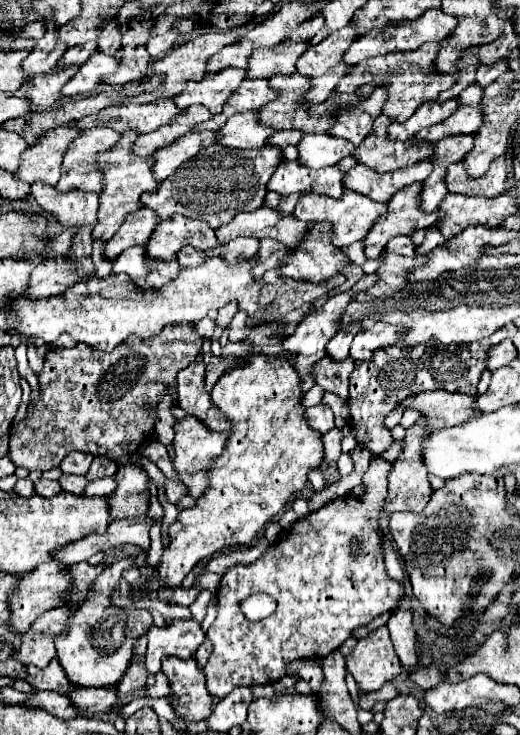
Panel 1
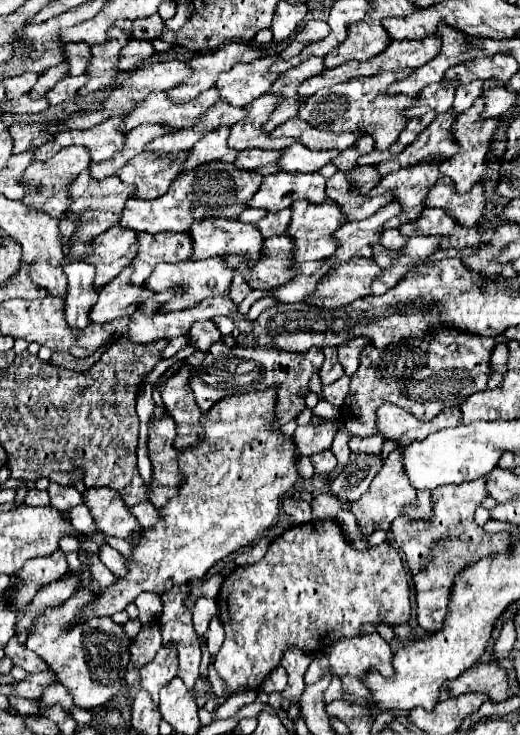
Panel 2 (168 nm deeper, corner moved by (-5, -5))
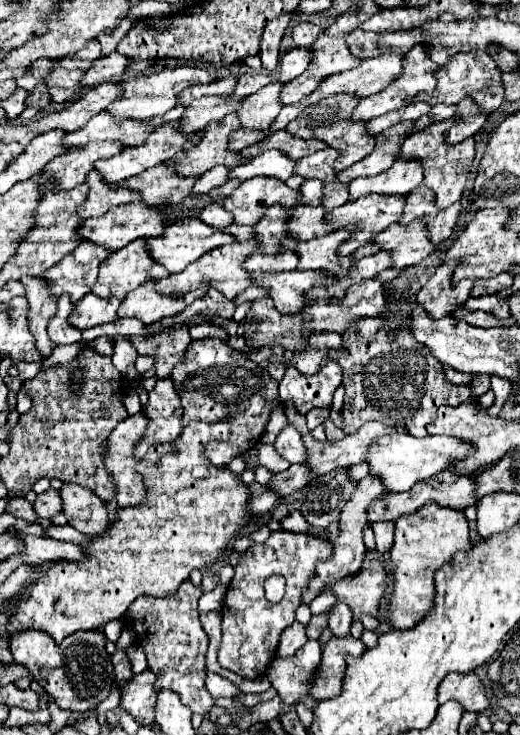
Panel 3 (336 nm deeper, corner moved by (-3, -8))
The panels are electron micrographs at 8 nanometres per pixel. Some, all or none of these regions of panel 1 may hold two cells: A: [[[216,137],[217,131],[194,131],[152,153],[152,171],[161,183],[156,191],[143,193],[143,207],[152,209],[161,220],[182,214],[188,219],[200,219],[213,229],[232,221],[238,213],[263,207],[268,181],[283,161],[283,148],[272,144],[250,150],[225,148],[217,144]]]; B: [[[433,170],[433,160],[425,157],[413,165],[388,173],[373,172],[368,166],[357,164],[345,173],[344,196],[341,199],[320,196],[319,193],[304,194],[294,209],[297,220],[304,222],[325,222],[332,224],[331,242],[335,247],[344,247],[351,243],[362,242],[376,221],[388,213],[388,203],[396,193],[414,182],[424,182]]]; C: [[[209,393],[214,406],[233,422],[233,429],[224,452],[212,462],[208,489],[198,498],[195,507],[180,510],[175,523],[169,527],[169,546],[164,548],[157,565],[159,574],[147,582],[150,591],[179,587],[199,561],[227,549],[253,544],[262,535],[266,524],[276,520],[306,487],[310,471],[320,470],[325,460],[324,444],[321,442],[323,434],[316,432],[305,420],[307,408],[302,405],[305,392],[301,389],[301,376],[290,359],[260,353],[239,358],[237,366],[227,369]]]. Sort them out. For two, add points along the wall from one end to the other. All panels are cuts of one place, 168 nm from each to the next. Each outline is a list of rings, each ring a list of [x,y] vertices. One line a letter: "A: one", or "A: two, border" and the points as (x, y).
A: two, border (216, 144), (205, 146), (183, 162), (169, 176), (160, 180)
B: two, border (347, 190), (349, 188), (353, 191), (362, 192), (373, 200), (386, 202)
C: one

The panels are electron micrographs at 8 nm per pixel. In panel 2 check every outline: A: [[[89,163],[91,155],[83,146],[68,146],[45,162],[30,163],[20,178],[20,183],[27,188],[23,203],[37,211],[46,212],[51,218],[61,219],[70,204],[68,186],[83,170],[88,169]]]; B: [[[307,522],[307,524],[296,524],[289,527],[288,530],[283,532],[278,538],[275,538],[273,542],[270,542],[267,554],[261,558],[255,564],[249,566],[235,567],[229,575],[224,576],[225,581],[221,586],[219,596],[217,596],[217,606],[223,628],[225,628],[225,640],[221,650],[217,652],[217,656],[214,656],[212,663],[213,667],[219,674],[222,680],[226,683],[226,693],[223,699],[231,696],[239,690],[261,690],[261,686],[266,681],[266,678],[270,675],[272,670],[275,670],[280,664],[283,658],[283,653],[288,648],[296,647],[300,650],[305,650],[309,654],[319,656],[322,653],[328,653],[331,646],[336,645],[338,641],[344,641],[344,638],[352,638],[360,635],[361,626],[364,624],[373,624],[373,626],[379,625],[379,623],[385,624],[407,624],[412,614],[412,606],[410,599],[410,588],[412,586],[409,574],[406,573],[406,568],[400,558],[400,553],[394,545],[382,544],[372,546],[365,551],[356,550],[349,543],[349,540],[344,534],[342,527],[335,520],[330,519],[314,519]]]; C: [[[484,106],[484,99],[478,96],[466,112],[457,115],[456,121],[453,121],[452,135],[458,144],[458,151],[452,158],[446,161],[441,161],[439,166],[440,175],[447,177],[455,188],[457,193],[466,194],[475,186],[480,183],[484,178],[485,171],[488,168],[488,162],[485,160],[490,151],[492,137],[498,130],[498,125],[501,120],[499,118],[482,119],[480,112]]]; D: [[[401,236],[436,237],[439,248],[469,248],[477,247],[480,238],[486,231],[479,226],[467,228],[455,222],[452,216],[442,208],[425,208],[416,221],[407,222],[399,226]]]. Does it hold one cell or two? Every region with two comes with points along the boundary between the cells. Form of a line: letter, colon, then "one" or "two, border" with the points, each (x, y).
A: one
B: one
C: one
D: one

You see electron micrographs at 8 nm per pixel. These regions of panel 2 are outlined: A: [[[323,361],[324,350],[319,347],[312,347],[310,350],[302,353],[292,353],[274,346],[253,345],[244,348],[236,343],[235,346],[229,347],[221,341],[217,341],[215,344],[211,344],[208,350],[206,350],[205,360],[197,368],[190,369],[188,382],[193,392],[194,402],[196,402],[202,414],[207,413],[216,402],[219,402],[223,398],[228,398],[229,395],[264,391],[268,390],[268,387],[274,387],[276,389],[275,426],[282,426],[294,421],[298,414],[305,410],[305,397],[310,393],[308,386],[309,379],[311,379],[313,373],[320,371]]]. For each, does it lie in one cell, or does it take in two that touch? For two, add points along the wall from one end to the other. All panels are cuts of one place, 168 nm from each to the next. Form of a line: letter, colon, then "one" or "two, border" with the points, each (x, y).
A: one

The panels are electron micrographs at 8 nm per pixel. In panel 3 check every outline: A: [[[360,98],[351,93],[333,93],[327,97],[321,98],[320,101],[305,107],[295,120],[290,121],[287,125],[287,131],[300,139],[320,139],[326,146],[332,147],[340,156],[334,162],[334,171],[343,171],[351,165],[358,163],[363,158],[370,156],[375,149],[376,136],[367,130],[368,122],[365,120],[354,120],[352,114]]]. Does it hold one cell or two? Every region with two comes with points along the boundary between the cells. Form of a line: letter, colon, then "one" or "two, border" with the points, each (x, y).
A: one

